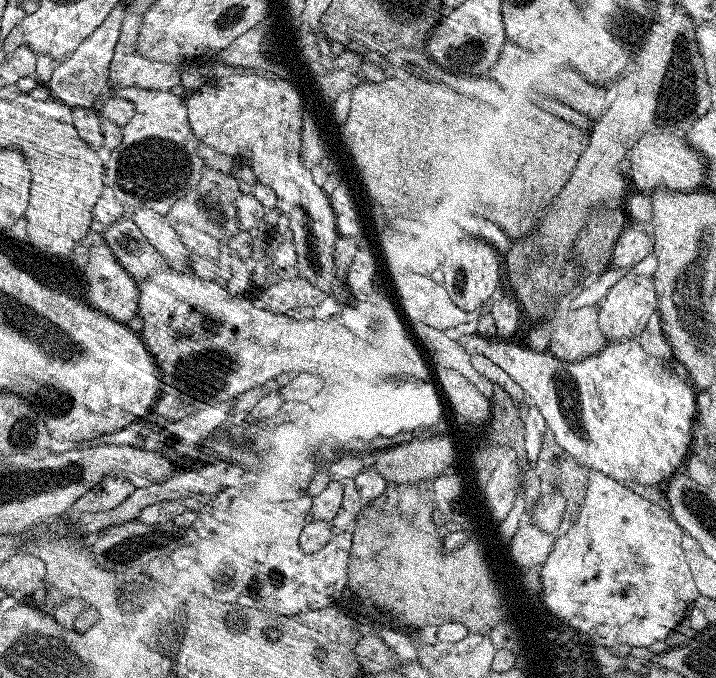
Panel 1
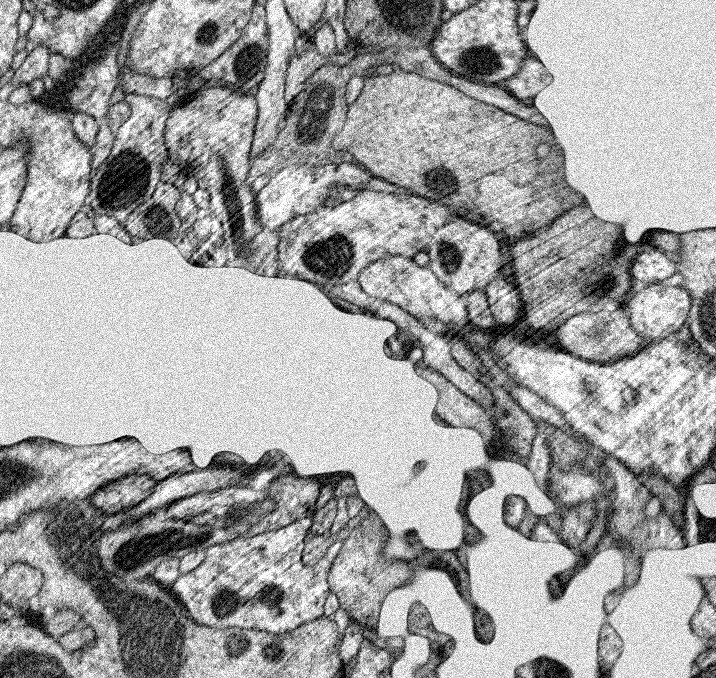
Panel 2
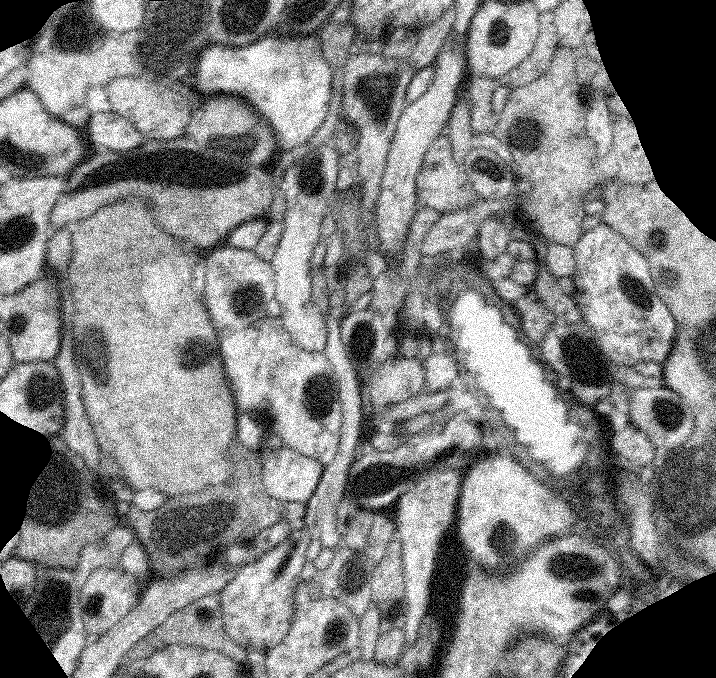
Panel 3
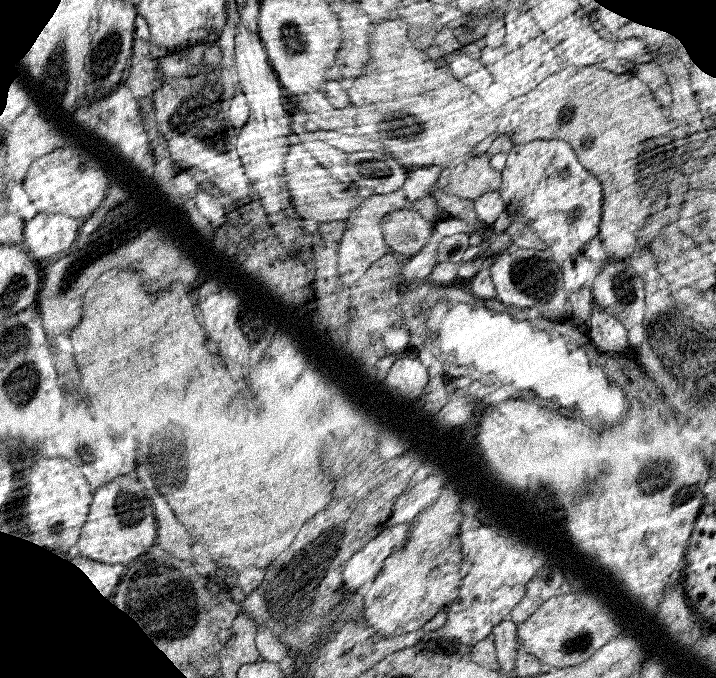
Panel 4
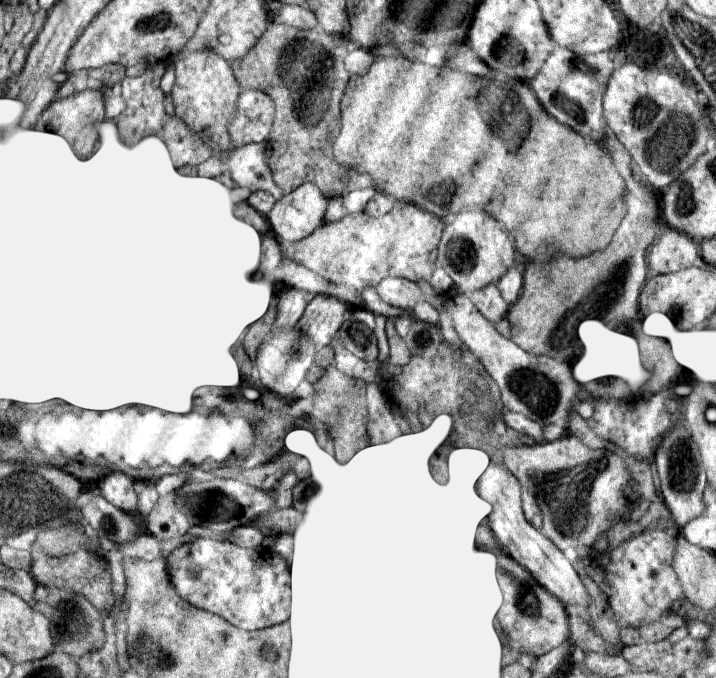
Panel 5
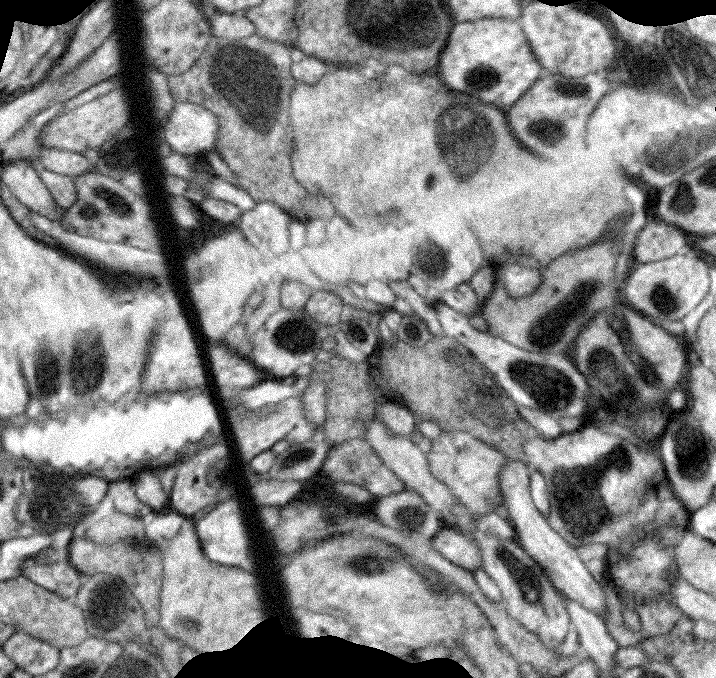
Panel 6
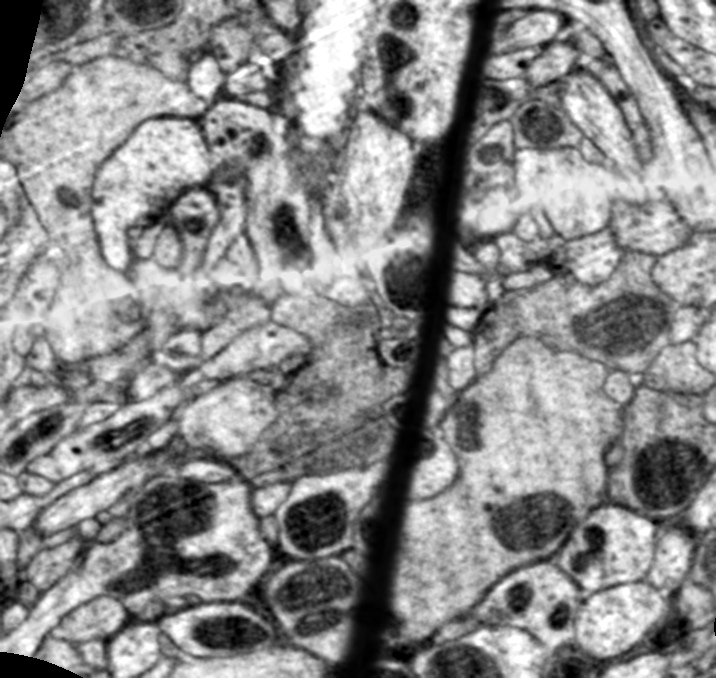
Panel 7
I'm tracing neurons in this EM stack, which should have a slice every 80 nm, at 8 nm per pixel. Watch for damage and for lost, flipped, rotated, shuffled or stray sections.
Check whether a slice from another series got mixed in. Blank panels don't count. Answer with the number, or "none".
none

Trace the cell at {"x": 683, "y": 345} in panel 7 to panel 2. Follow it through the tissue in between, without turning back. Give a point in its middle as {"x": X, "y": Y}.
{"x": 337, "y": 6}

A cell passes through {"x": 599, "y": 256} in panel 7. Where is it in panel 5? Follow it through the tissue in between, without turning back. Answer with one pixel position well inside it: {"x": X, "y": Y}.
{"x": 255, "y": 115}

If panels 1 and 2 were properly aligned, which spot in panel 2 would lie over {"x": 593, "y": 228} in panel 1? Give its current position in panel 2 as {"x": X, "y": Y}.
{"x": 605, "y": 246}

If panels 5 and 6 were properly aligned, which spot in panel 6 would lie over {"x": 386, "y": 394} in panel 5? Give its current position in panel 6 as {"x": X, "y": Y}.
{"x": 384, "y": 379}

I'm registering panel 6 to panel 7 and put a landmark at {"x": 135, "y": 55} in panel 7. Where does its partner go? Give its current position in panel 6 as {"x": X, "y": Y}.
{"x": 153, "y": 592}

